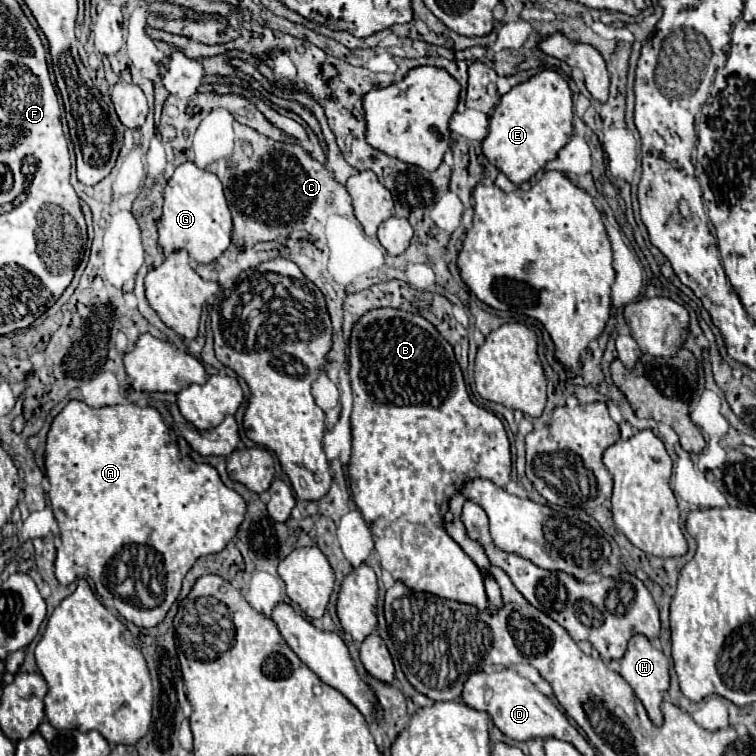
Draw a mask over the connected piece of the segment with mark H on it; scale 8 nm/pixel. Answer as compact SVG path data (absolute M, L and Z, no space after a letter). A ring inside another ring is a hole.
M633 634L627 646L627 652L623 656L623 666L621 666L621 676L627 680L627 684L633 688L635 696L643 702L649 718L653 720L655 726L663 724L663 714L661 714L661 700L665 696L665 692L669 690L669 660L665 658L665 654L661 650L657 650L647 636L643 634Z

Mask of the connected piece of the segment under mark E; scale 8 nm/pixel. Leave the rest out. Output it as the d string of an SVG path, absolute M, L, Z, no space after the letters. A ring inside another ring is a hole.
M543 70L527 82L511 88L489 120L489 134L483 140L483 154L513 184L529 182L547 162L555 160L559 150L573 134L573 92L555 70Z

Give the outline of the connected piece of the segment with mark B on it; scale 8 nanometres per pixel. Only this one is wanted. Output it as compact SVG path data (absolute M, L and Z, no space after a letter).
M397 308L367 310L351 330L349 350L353 390L349 486L357 508L365 522L369 522L383 570L389 570L395 580L411 590L459 600L483 612L487 608L483 574L447 534L443 518L449 510L451 496L457 494L467 480L489 478L499 486L509 482L511 452L503 422L471 402L451 344L421 314Z

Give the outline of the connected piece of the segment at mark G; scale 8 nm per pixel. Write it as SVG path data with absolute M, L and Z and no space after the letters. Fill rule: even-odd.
M191 160L175 168L163 190L163 214L157 222L159 246L165 254L175 248L185 248L189 256L201 264L215 262L231 244L231 212L223 196L219 178L207 170L197 168Z

